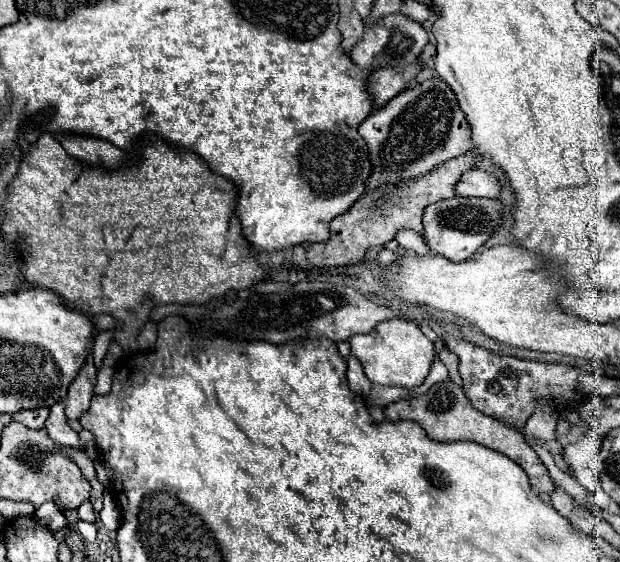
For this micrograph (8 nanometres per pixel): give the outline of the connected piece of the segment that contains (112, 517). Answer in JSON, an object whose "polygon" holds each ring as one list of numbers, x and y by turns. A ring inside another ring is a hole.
{"polygon":[[104,492,104,508,100,512,100,518,102,518,102,524,106,526,106,530,114,530,114,532,118,530,118,526,120,526,120,506,110,492]]}

